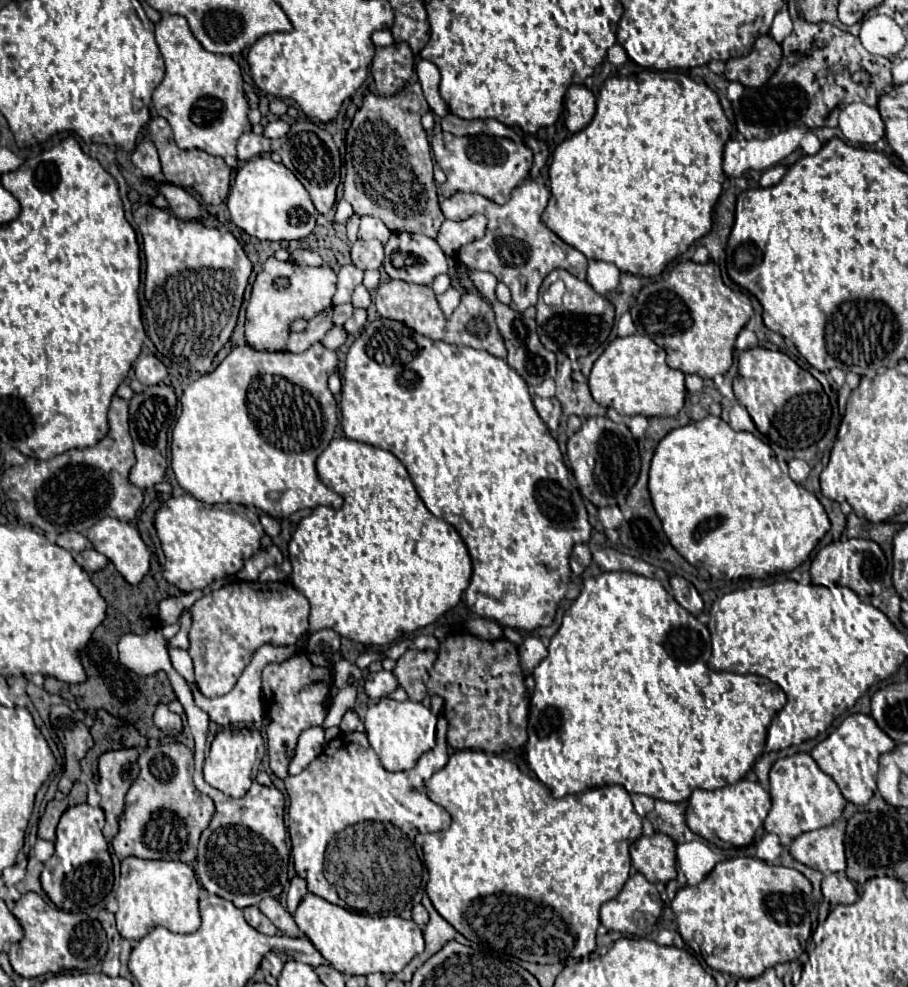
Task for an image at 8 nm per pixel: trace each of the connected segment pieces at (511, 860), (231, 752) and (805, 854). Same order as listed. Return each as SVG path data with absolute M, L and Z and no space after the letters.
M463 749L450 755L448 765L426 781L426 789L428 797L452 817L448 831L416 837L430 875L426 893L436 911L460 935L492 951L540 965L580 959L596 949L600 905L622 891L630 871L630 843L642 835L642 819L622 785L554 799L538 779L523 773L514 761Z
M237 728L220 731L212 741L210 753L204 763L204 781L230 797L244 797L260 769L262 751L264 751L264 739L262 739L260 731Z
M836 825L798 835L790 845L790 853L796 861L822 873L846 871L844 831Z

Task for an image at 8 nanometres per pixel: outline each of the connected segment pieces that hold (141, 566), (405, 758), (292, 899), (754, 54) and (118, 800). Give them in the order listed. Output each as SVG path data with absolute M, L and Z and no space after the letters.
M106 517L88 531L88 539L94 543L98 553L106 555L114 563L128 583L138 585L146 577L152 553L144 545L140 533L128 523Z
M384 697L376 705L368 707L364 715L368 741L374 747L376 755L380 757L384 769L388 771L406 771L414 767L422 753L435 747L437 721L437 715L422 703L414 703L414 701L400 703L390 697Z
M294 877L290 881L290 891L288 891L288 911L294 913L296 907L300 905L300 901L304 899L304 895L308 893L306 889L306 881L302 877Z
M762 35L746 57L726 61L724 77L728 81L740 81L744 87L762 87L778 69L780 59L780 45L770 35Z
M120 749L108 751L100 757L98 773L100 785L98 793L102 795L100 807L106 813L104 837L110 841L118 833L118 819L124 811L124 795L138 777L138 751L136 749Z

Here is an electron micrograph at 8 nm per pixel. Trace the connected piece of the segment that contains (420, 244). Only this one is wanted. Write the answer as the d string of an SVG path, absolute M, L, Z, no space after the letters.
M392 235L386 249L384 271L390 279L402 279L408 283L430 285L440 273L448 273L448 259L440 245L424 235Z

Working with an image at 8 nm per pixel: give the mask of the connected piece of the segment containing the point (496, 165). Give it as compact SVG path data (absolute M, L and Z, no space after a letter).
M436 133L432 137L432 151L440 165L440 169L446 173L446 183L442 185L444 197L450 197L454 191L466 191L466 193L480 193L486 199L502 205L510 199L510 193L516 185L520 185L532 169L532 151L524 143L514 143L512 139L502 137L456 137L452 133Z

